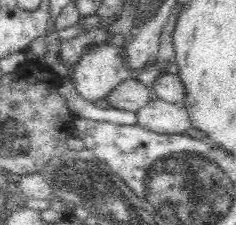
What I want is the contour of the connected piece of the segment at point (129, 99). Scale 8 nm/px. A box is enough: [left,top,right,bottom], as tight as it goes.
[106,75,154,112]

